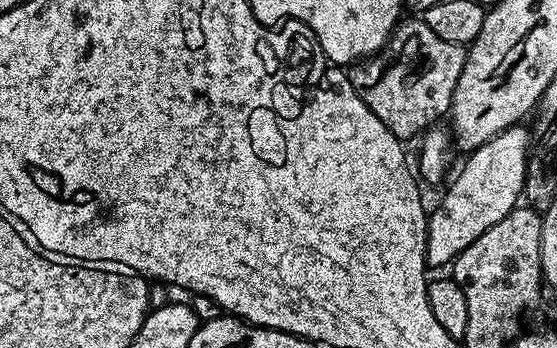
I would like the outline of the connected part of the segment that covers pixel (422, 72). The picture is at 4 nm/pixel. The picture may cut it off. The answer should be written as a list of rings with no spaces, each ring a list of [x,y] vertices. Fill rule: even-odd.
[[[408,18],[397,23],[396,30],[381,51],[355,64],[350,71],[350,78],[358,97],[366,101],[366,105],[378,117],[378,121],[382,121],[382,125],[386,125],[386,129],[390,129],[390,133],[394,133],[394,137],[401,141],[409,141],[408,139],[412,138],[415,140],[423,136],[425,131],[439,124],[436,122],[443,115],[445,118],[451,112],[454,85],[458,85],[458,77],[462,77],[466,54],[465,48],[450,41],[442,41],[442,37],[438,37],[438,33],[434,33],[434,29],[430,29],[430,25],[426,25],[423,18]]]

